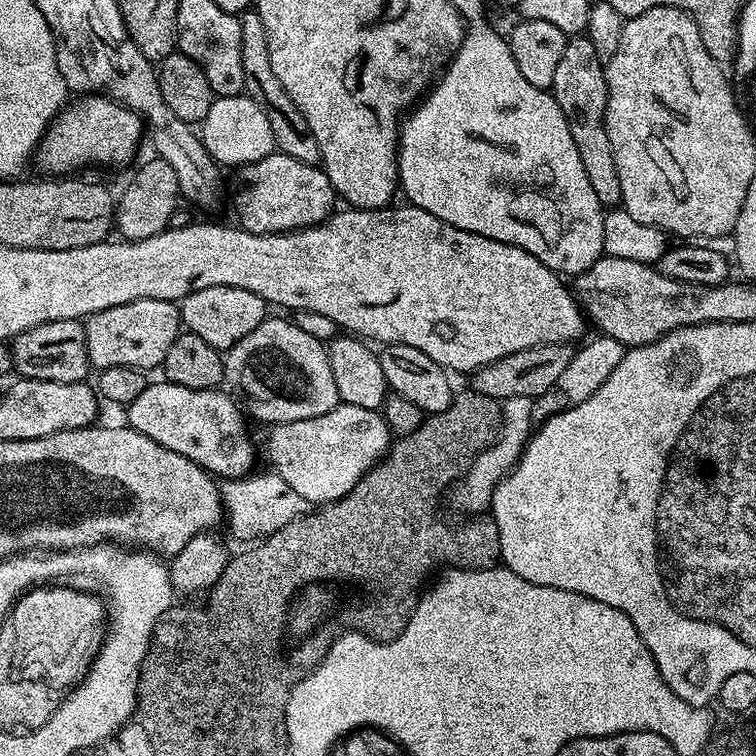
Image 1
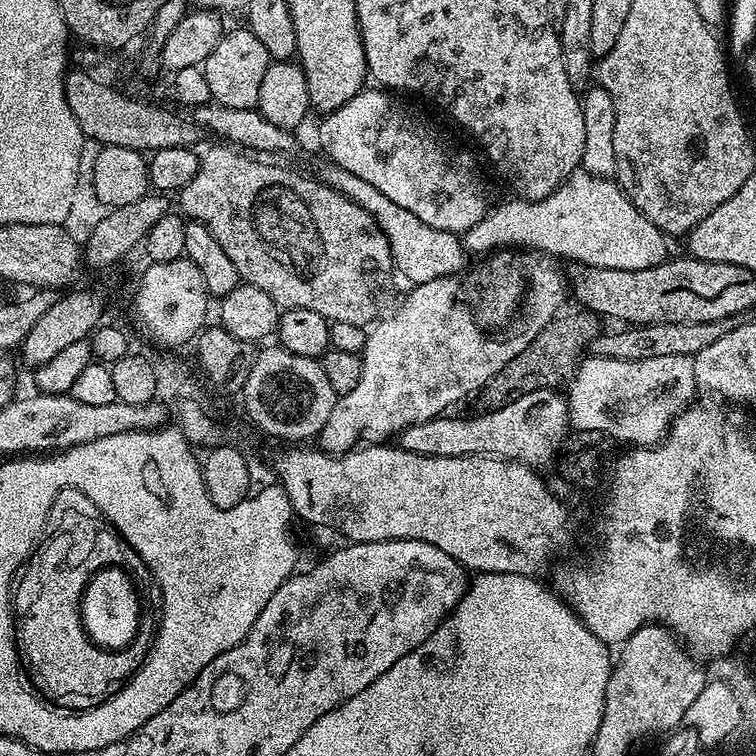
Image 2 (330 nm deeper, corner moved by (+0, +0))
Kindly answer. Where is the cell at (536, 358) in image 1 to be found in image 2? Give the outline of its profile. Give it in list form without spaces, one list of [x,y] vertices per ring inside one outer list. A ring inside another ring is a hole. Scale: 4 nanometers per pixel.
[[[727,316],[714,322],[658,322],[639,326],[621,327],[621,332],[601,331],[592,339],[591,355],[619,360],[641,360],[642,358],[666,358],[666,354],[682,354],[695,358],[713,342],[718,342],[722,334],[730,334],[742,323],[740,316]]]

